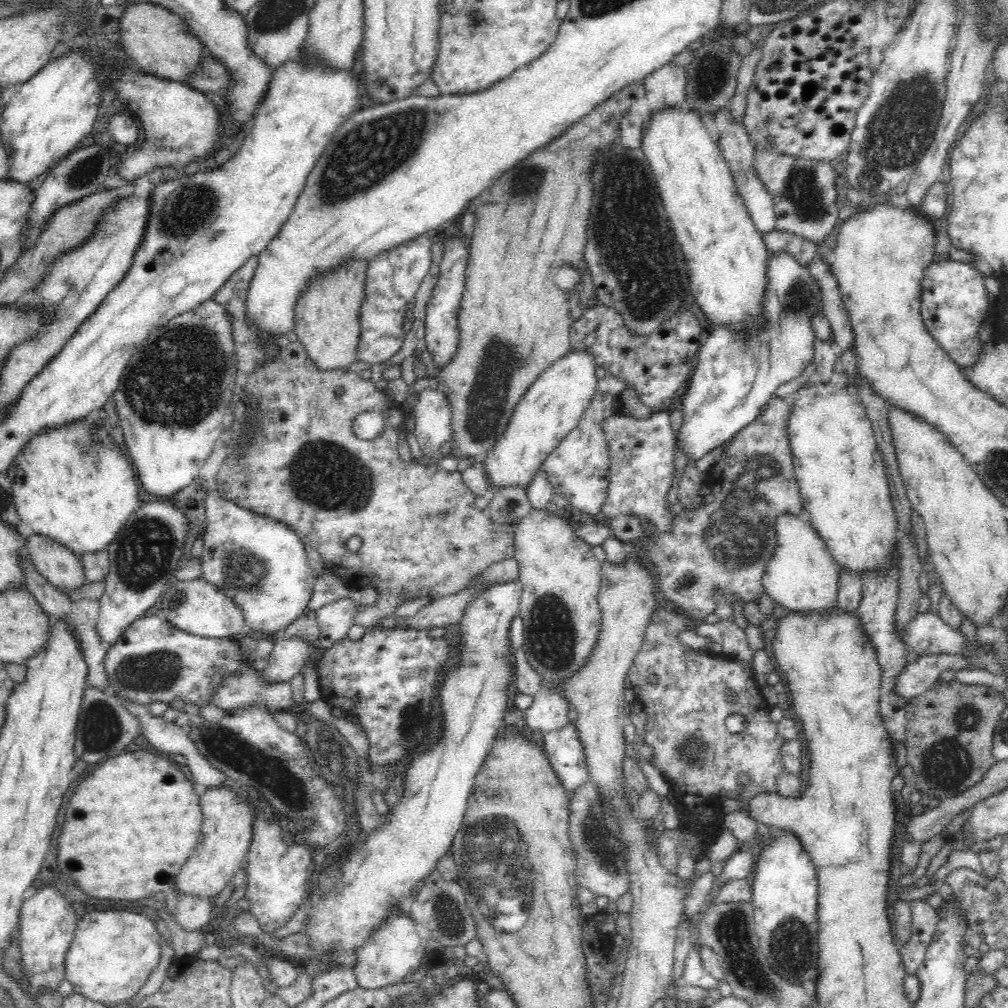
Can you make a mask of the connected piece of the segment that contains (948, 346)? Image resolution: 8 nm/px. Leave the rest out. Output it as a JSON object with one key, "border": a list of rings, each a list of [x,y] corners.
{"border":[[[938,256],[927,268],[922,279],[922,302],[921,317],[934,337],[934,340],[946,351],[950,359],[958,366],[970,366],[979,362],[980,350],[982,350],[982,342],[978,341],[976,332],[978,328],[988,321],[987,316],[992,310],[988,307],[986,301],[986,290],[984,289],[985,276],[976,271],[976,267],[972,263],[955,262],[944,256]]]}

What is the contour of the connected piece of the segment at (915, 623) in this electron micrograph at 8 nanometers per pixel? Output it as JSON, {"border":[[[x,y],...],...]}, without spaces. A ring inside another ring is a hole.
{"border":[[[918,613],[903,632],[908,650],[919,655],[960,654],[965,649],[965,636],[958,628],[948,626],[939,613]]]}

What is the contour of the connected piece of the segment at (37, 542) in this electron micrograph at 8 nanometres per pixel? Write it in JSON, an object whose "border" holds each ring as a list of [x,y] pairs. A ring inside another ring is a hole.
{"border":[[[28,536],[27,552],[38,573],[58,591],[68,595],[88,583],[81,558],[46,536]]]}

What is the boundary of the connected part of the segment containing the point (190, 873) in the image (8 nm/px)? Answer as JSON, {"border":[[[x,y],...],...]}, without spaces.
{"border":[[[232,787],[206,789],[199,797],[202,812],[201,837],[190,860],[175,876],[173,887],[178,897],[196,896],[212,899],[230,884],[236,872],[244,868],[246,854],[252,841],[254,811],[244,797]]]}

